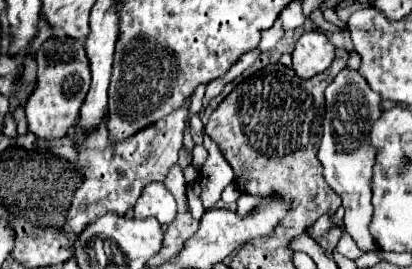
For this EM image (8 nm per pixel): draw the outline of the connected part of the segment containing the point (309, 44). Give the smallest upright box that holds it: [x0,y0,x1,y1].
[292,32,334,80]

